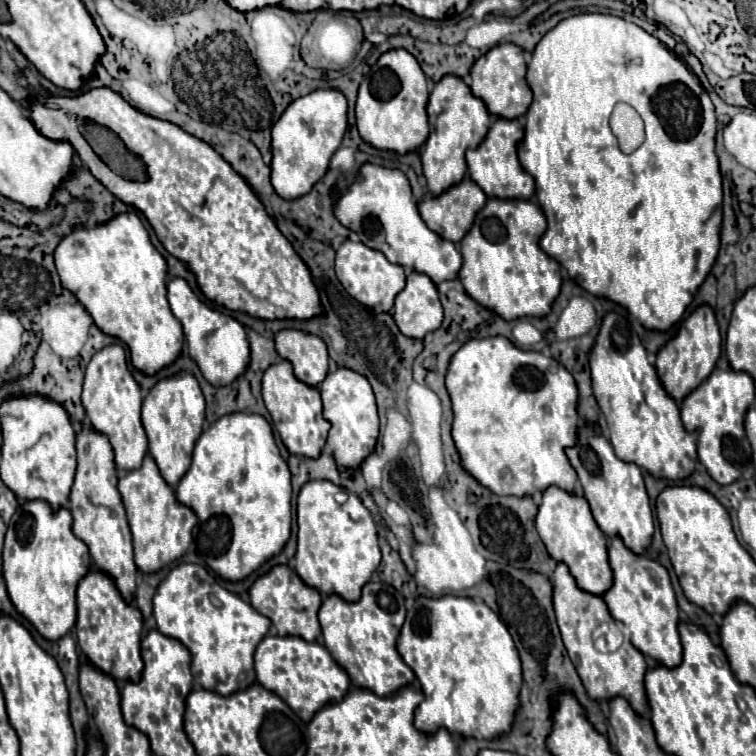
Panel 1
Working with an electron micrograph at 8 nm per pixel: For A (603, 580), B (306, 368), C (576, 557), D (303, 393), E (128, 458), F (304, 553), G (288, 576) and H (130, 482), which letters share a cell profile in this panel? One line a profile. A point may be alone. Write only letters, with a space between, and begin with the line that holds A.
A C
B
D
E
F
G
H

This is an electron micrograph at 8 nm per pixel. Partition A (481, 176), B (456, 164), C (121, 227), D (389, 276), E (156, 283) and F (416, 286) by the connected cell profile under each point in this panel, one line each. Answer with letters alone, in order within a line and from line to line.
A
B
C E
D
F

